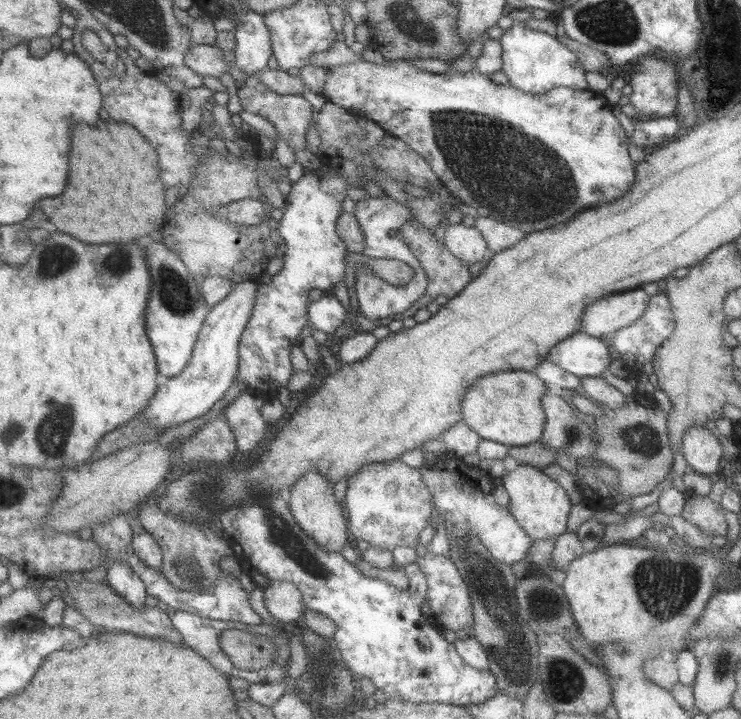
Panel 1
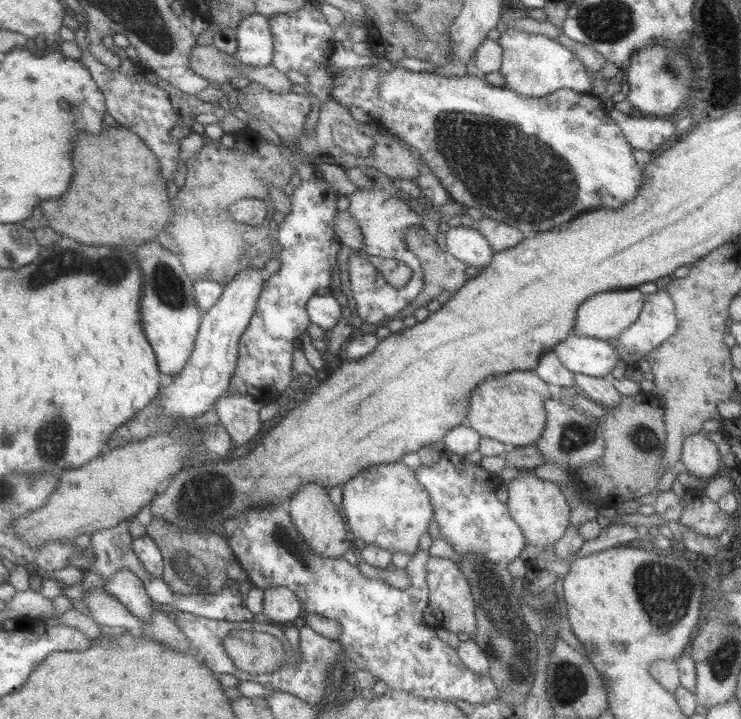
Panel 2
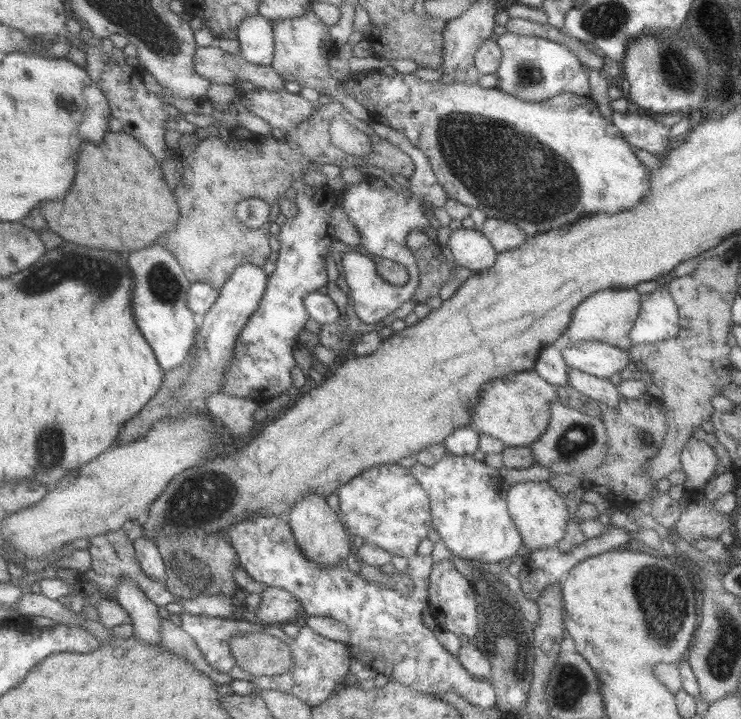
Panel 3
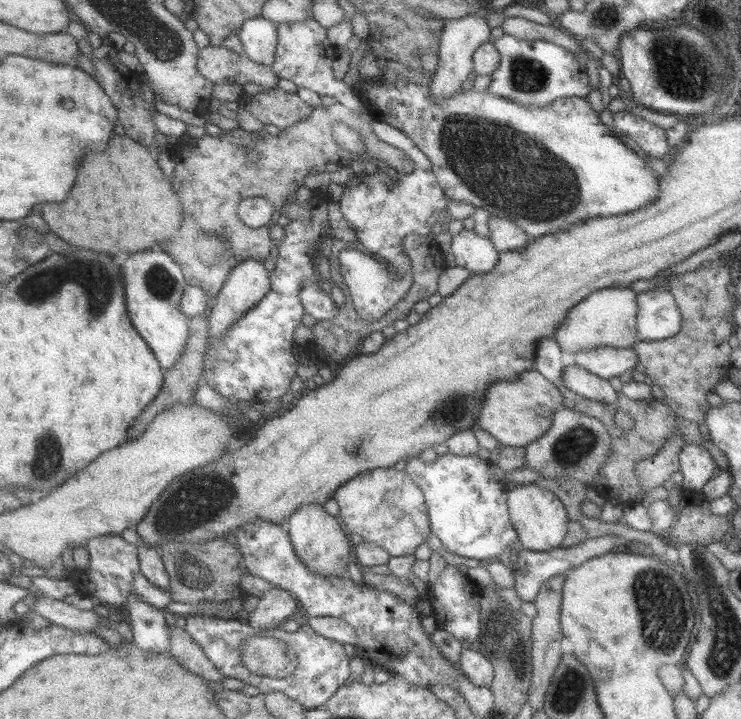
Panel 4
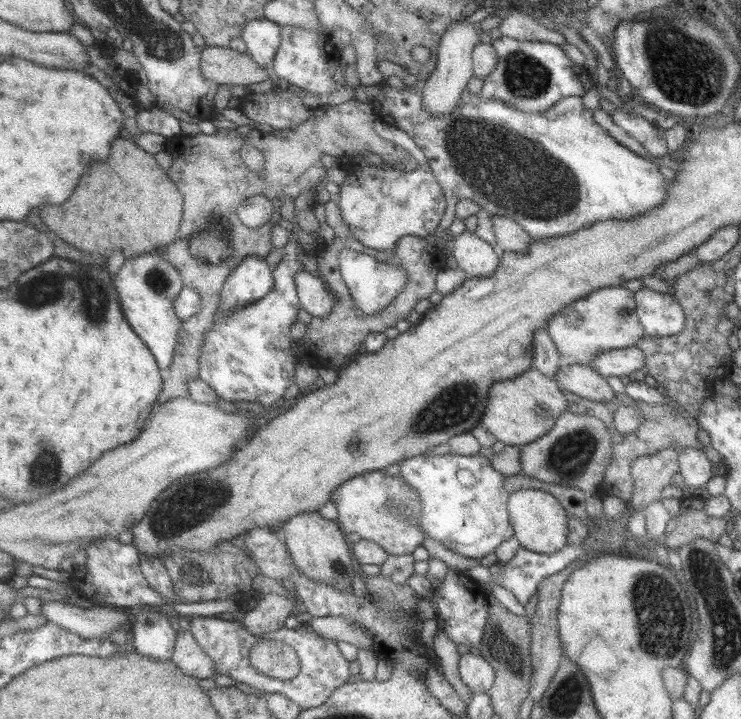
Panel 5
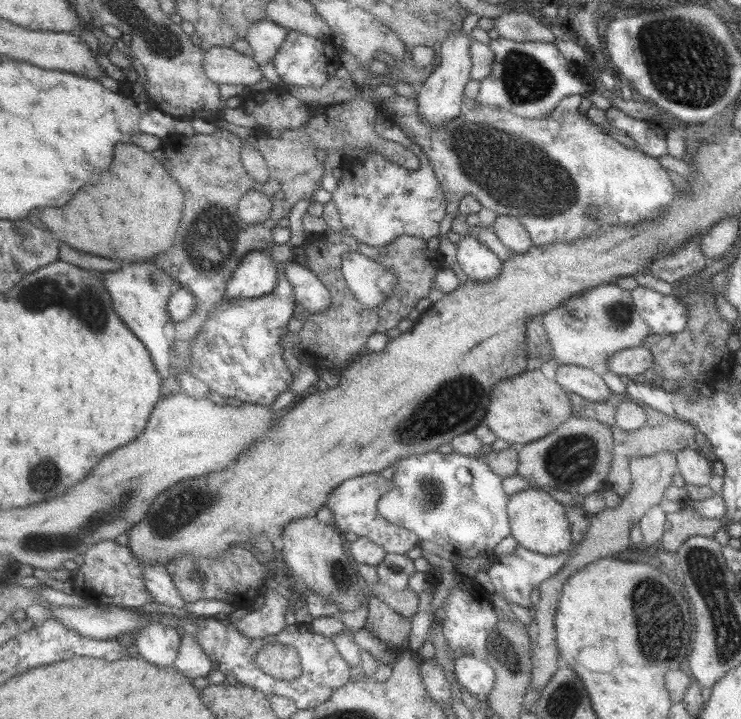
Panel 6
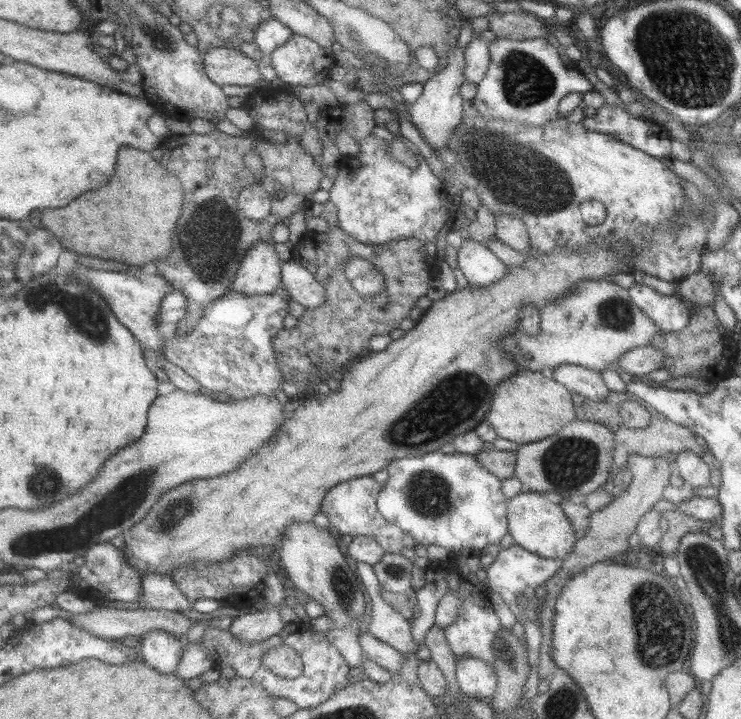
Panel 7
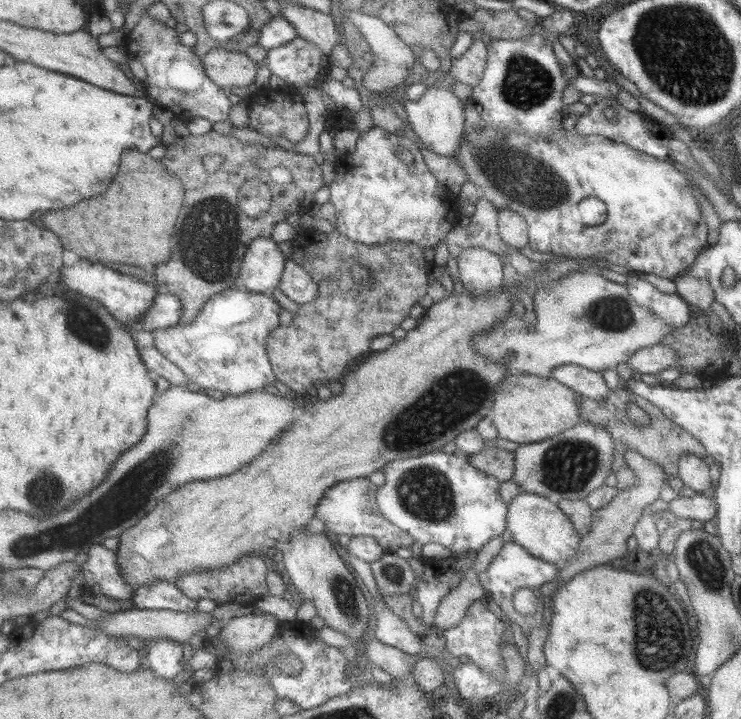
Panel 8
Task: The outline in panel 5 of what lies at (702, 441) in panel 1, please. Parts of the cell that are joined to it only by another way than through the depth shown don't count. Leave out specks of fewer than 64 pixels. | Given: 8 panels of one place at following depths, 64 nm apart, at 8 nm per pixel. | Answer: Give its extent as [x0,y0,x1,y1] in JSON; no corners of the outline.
[679,448,715,490]

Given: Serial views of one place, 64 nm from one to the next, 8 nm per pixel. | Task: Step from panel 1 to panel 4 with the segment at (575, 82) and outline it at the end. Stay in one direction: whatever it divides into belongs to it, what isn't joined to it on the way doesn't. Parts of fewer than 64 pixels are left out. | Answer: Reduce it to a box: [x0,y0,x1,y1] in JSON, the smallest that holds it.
[485,36,593,108]

